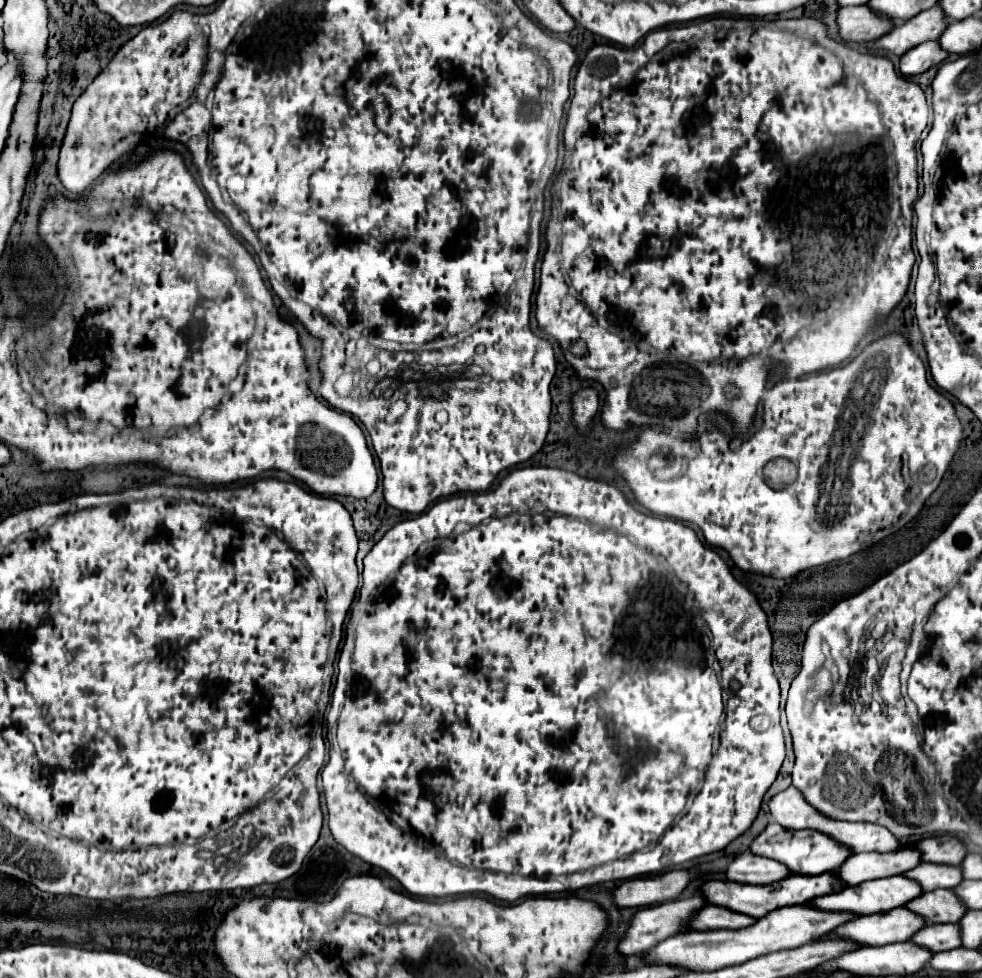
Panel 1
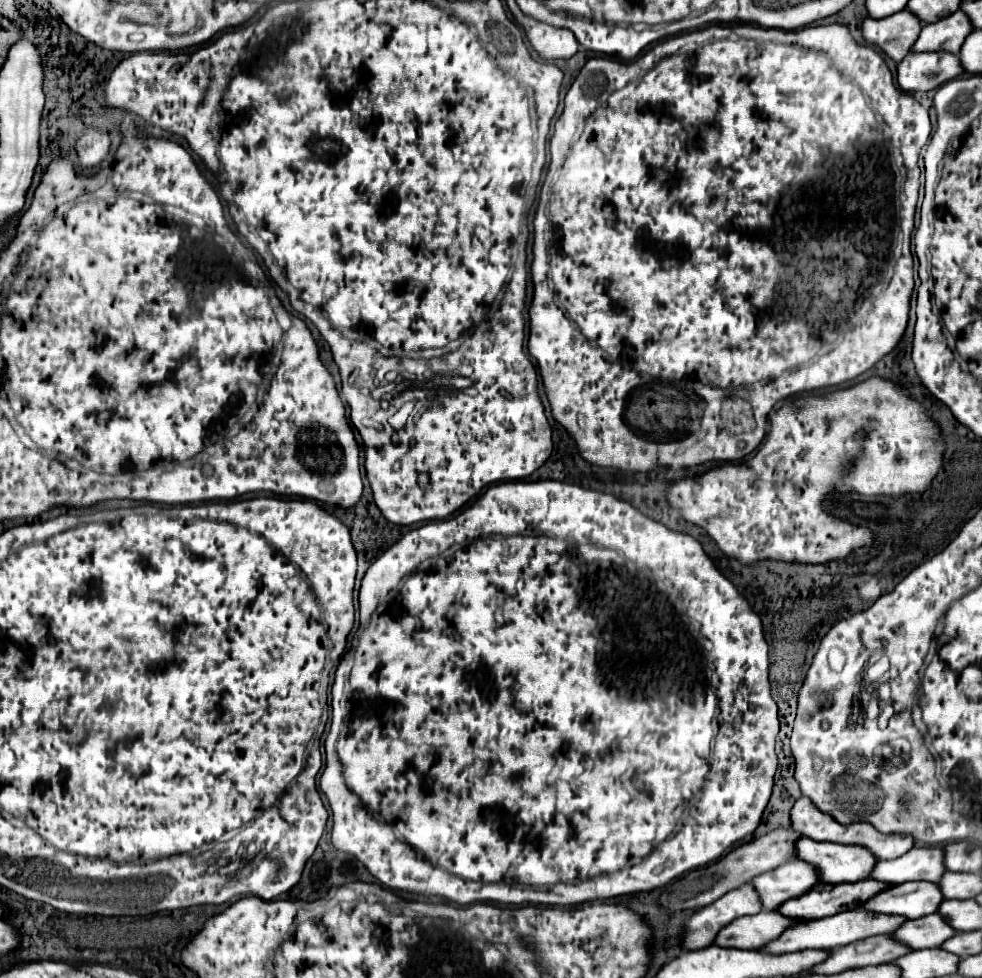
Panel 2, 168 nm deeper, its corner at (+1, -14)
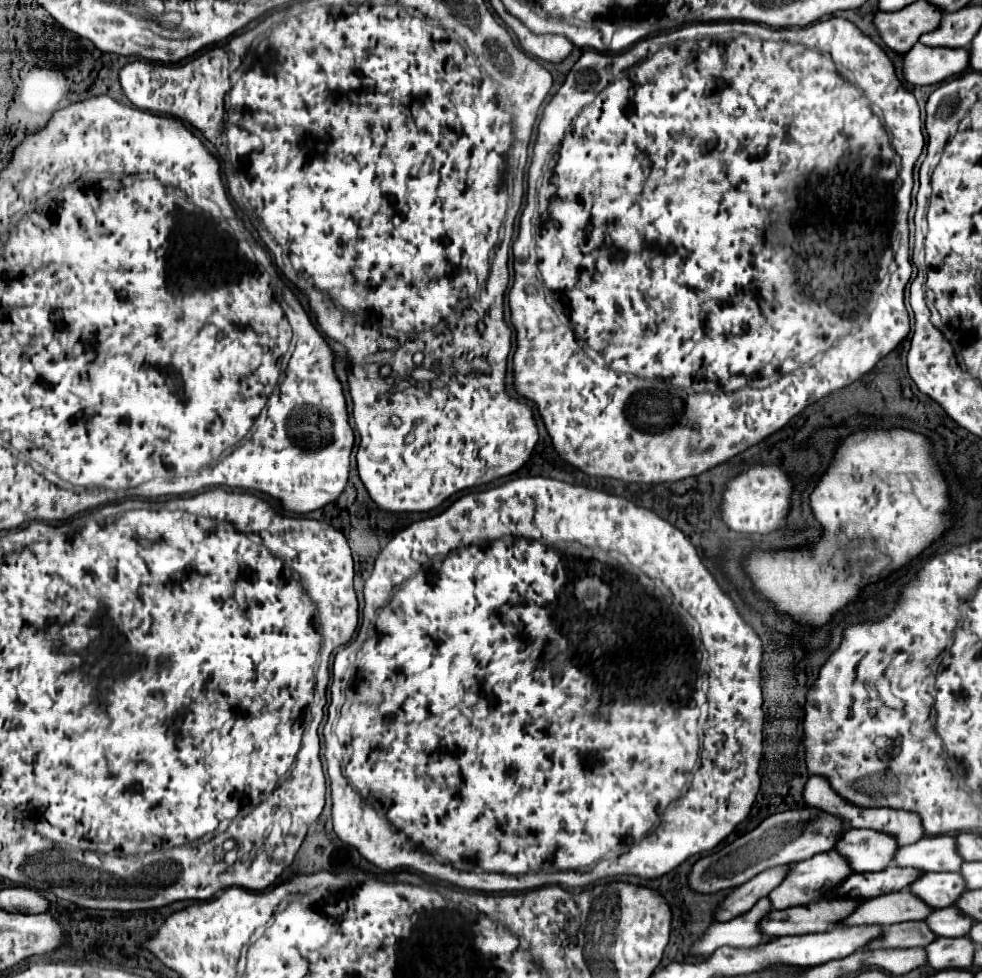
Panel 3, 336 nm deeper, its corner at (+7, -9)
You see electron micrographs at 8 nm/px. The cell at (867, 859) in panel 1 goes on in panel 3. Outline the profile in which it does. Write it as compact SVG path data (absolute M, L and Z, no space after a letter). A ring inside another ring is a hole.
M924 835L912 845L898 849L894 857L898 867L914 867L918 871L958 871L962 857L954 845L954 835Z

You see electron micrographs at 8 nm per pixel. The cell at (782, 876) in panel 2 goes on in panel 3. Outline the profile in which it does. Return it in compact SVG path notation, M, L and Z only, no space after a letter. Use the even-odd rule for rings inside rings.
M832 849L826 853L818 853L806 861L794 863L788 877L782 881L782 885L778 885L768 897L770 897L774 909L806 905L810 901L822 899L822 893L826 893L826 889L832 889L834 885L838 885L838 881L842 881L842 877L850 877L850 865L846 865L846 861L842 861L842 857L838 857L838 853L834 853L834 849Z

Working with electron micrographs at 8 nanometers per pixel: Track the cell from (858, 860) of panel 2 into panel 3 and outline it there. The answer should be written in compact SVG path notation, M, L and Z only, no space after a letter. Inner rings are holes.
M848 829L836 849L850 861L856 873L866 873L882 871L892 865L898 843L888 833L878 833L874 829Z

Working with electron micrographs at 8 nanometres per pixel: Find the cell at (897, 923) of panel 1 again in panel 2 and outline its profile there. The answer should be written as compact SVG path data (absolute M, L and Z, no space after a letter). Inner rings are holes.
M928 914L916 920L906 920L902 926L898 926L890 936L896 942L902 942L910 950L922 950L922 948L938 948L946 938L954 936L956 932L944 918L938 914Z

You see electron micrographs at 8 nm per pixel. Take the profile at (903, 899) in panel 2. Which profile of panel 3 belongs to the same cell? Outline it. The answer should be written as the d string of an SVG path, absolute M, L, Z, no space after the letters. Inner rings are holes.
M924 873L908 891L930 907L950 907L966 891L966 881L960 873Z

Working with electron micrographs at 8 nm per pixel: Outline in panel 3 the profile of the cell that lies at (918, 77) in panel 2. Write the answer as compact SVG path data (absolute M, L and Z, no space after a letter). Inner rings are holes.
M916 43L904 57L904 77L910 85L936 85L966 69L966 49L926 47Z

